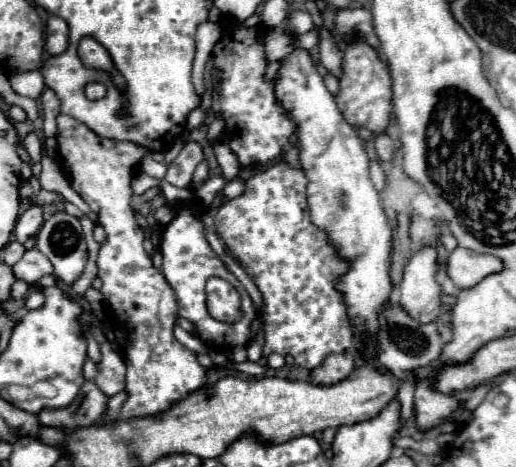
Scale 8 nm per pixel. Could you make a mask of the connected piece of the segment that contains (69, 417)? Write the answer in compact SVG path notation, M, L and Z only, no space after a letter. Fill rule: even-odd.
M85 381L75 403L71 403L65 409L45 409L39 413L39 421L45 425L59 425L71 431L75 427L91 425L97 419L101 419L107 411L107 401L109 397L101 393L95 387L95 383Z

